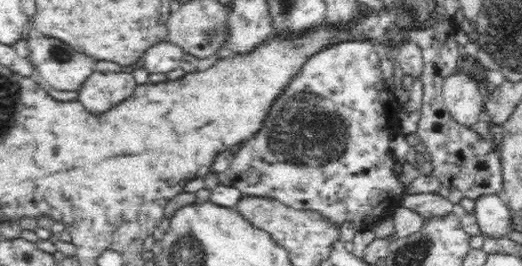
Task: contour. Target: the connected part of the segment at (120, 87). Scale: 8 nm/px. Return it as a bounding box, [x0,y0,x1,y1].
[78,72,138,113]

